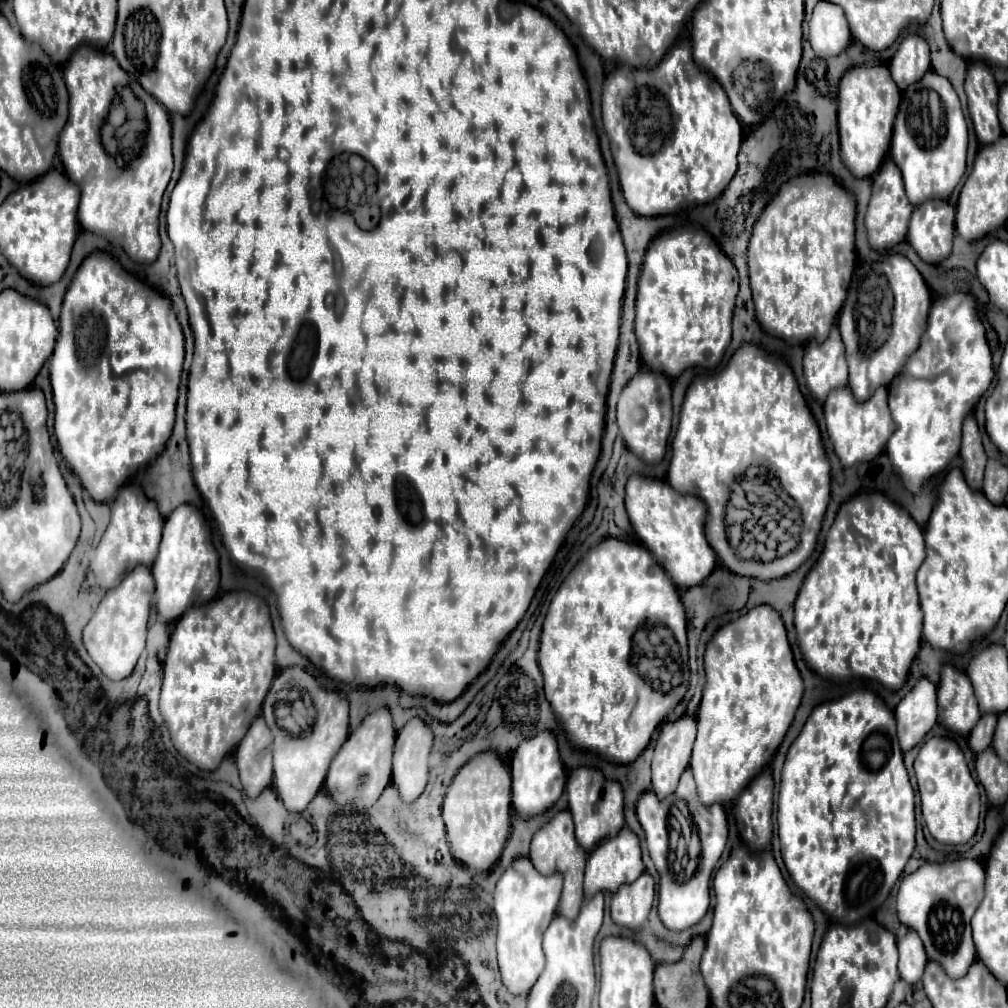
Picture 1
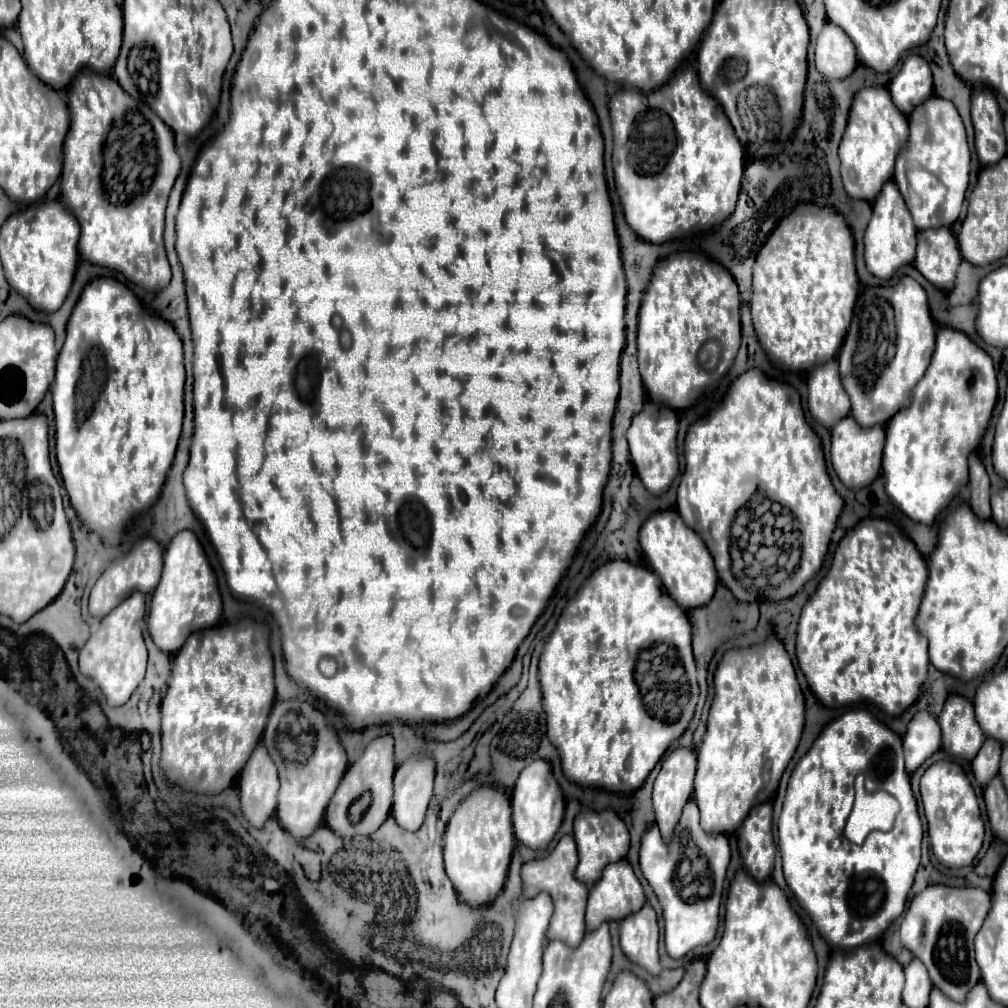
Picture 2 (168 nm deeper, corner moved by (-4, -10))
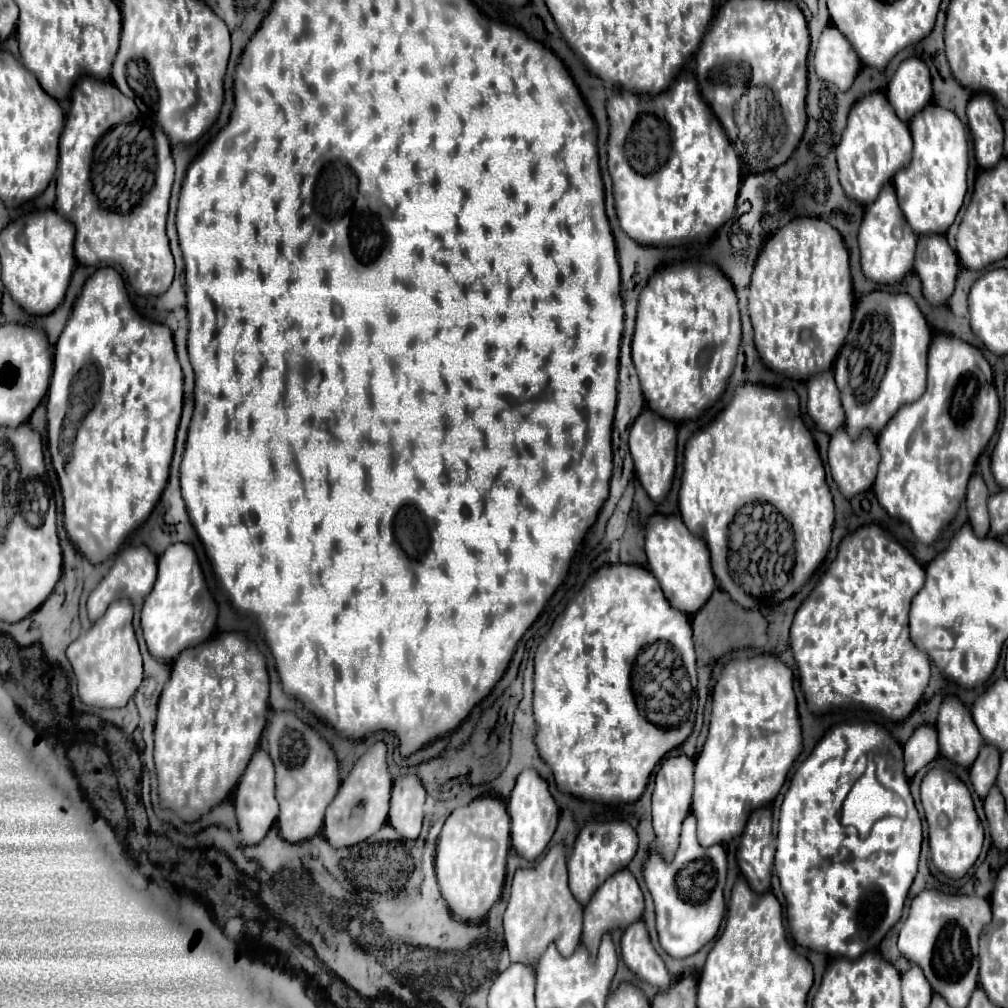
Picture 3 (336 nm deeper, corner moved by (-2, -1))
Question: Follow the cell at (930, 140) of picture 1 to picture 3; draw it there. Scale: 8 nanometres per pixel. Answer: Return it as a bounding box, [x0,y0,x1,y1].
[894,104,966,236]

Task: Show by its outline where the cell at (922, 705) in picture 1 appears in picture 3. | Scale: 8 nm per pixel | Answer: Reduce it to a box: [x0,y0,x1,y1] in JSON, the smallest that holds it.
[904,726,938,778]

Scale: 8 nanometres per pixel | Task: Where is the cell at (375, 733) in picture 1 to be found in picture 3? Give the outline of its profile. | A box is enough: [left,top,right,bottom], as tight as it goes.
[324,742,392,848]

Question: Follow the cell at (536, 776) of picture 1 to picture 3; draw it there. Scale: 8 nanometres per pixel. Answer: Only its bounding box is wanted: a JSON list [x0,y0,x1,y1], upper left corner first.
[506,770,558,860]

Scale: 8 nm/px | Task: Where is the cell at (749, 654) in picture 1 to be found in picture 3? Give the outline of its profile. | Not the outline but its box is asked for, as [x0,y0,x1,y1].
[692,654,802,848]

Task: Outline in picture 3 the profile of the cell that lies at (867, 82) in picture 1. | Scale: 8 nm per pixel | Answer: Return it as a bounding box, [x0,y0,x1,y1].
[836,92,912,206]

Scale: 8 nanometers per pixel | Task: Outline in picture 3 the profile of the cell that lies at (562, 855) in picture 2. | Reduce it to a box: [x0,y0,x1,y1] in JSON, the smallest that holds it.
[504,844,582,966]

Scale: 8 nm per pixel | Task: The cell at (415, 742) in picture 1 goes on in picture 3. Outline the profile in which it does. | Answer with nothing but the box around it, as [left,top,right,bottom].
[388,776,426,840]

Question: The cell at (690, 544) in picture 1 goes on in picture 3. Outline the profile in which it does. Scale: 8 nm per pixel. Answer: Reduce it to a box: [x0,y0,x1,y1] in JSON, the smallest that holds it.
[646,516,716,614]

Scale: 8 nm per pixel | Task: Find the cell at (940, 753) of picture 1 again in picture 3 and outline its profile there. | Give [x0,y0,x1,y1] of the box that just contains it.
[920,768,984,878]

